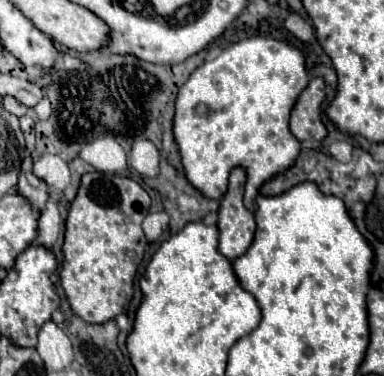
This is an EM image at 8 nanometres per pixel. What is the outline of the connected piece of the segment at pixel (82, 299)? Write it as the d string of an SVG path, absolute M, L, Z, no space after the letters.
M102 172L82 176L78 194L66 218L60 282L72 312L84 322L104 324L126 312L128 296L134 294L134 276L148 246L142 232L142 220L148 214L148 208L150 196L130 178Z

